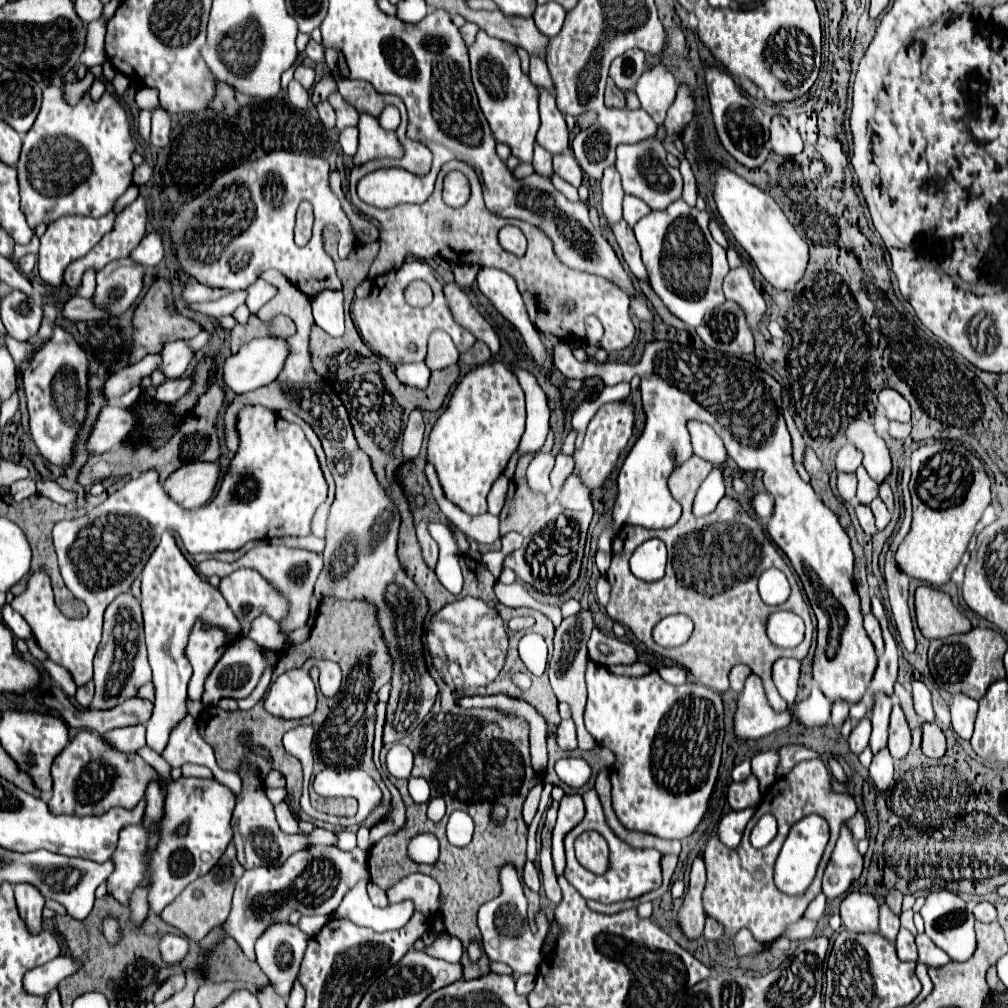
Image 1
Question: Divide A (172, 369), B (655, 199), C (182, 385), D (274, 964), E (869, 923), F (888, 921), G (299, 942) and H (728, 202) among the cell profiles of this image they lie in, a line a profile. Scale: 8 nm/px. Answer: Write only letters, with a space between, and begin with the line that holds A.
A
B
C
D G
E
F
H

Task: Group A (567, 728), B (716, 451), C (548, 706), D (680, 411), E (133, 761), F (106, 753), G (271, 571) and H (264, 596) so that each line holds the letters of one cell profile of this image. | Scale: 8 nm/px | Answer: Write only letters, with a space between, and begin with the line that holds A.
A
B
C
D
E F
G
H

